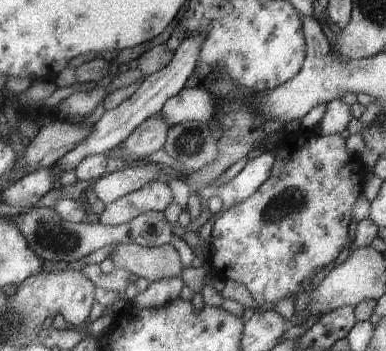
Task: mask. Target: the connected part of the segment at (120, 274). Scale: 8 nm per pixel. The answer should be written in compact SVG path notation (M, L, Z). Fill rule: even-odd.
M91 264L84 265L81 271L94 287L104 289L104 291L112 291L112 293L120 293L121 296L124 295L126 287L136 283L138 279L126 267L114 267L109 273L103 273L98 265Z

